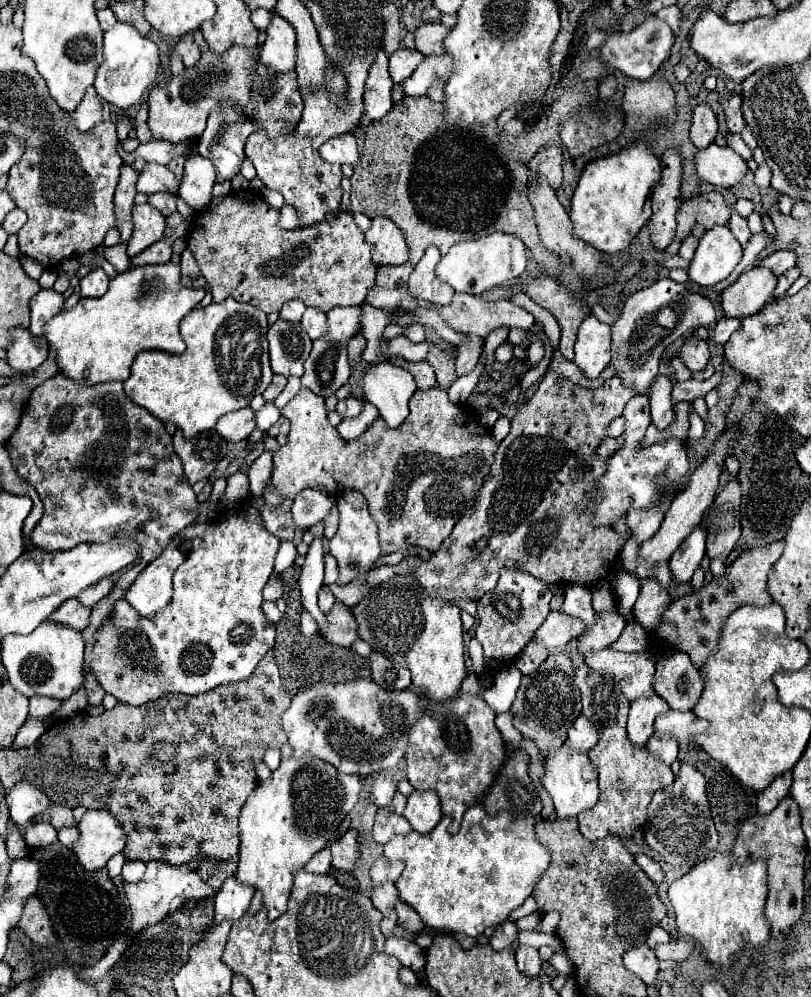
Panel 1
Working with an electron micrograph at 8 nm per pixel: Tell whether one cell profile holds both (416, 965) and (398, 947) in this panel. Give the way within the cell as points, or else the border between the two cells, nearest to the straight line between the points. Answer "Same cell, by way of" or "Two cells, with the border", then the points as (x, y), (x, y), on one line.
Same cell, by way of (416, 962), (407, 955)

